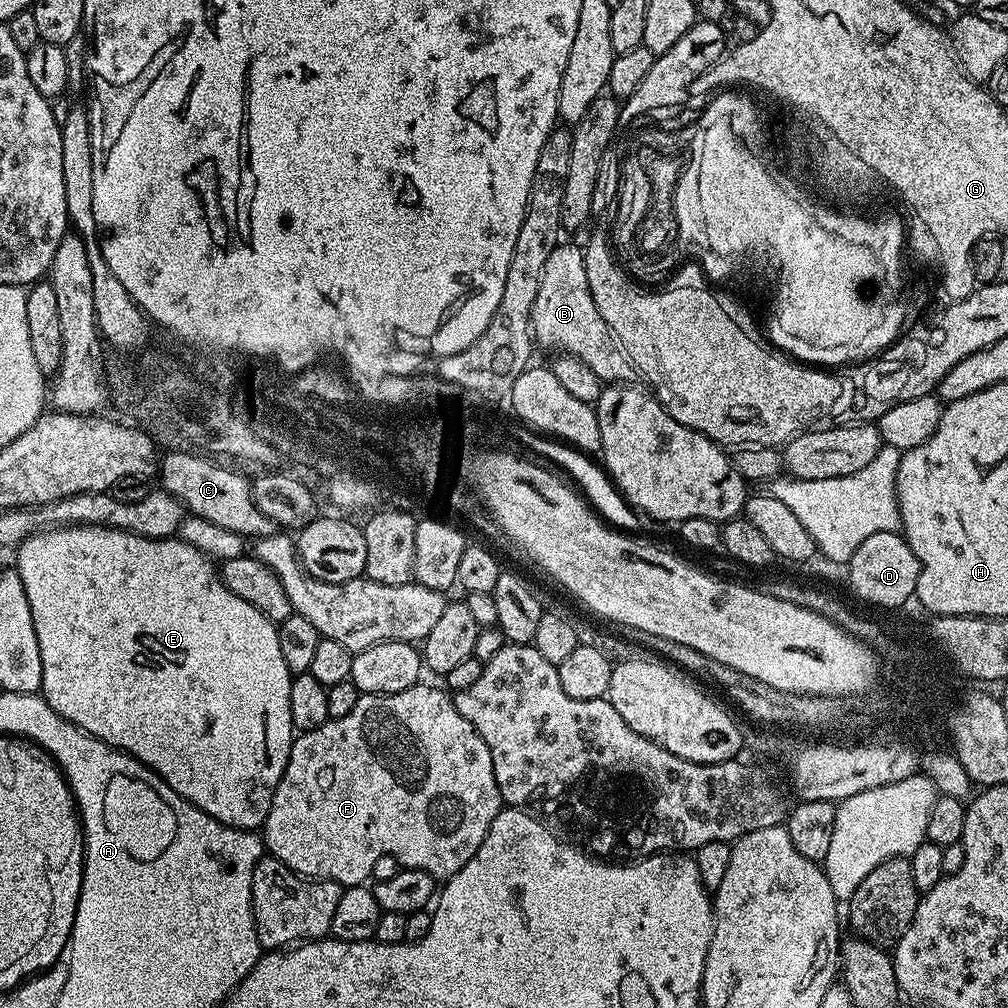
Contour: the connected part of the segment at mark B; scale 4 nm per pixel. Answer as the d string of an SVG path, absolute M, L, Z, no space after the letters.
M561 242L546 258L546 270L538 286L538 298L534 298L532 311L532 335L535 343L544 348L553 348L556 354L582 358L602 382L632 382L637 379L636 367L623 346L616 341L610 326L598 314L594 298L590 294L590 282L586 282L584 249L578 243Z

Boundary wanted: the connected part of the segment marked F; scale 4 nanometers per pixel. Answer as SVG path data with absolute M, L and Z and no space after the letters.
M418 682L398 694L362 694L350 714L337 720L329 719L322 726L318 726L318 730L299 733L293 739L286 770L274 790L272 805L262 825L262 839L267 855L280 860L299 876L309 880L332 880L341 886L363 885L371 877L374 862L378 862L378 858L383 856L394 857L405 868L422 870L437 882L447 882L454 874L458 874L458 870L462 870L462 866L466 866L466 862L470 862L470 858L474 858L478 846L482 846L482 838L486 838L502 807L498 782L494 778L494 762L478 730L474 730L474 726L470 726L470 722L466 722L466 718L458 714L455 699L443 687L435 688L432 684L424 683Z

